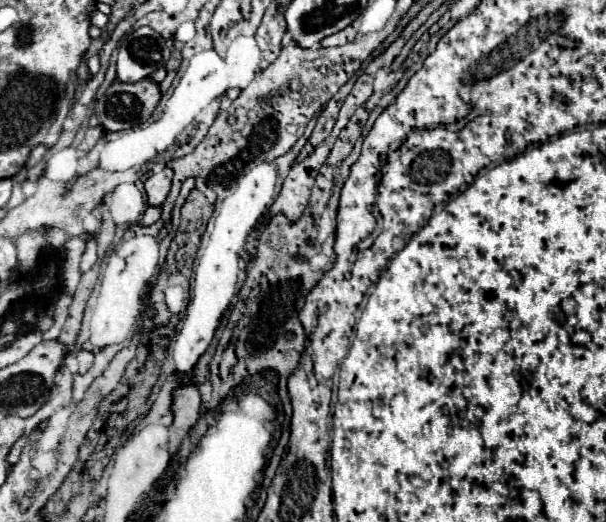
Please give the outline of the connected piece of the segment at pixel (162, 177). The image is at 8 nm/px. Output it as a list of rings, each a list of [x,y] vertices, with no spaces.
[[[164,167],[160,173],[154,173],[146,179],[146,195],[148,195],[148,203],[150,205],[162,205],[170,185],[172,185],[172,175],[174,171],[170,171],[170,167]]]

